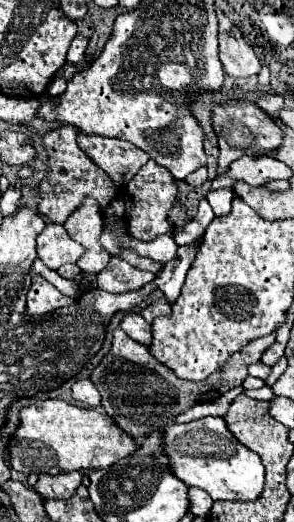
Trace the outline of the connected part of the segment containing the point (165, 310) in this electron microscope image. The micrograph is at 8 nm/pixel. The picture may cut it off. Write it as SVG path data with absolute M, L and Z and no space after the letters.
M159 298L159 300L153 300L147 308L143 308L141 314L147 322L151 322L157 316L169 316L171 314L171 304L167 302L167 298Z

